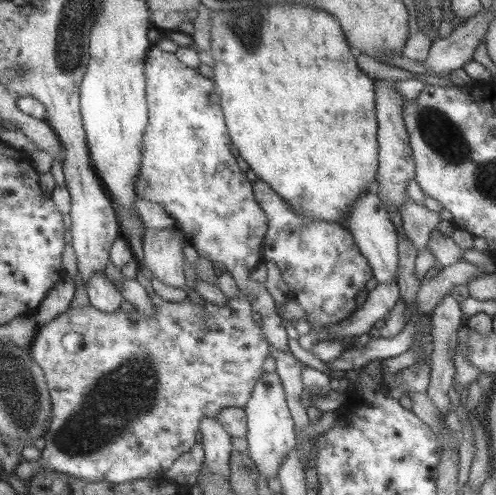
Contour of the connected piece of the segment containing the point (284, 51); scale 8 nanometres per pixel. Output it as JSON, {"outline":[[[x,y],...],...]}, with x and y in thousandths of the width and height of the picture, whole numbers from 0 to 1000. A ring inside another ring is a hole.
{"outline":[[[560,8],[560,12],[524,12],[520,20],[512,20],[512,16],[492,16],[492,20],[468,18],[464,22],[421,22],[427,59],[423,71],[423,103],[427,117],[433,121],[431,131],[431,164],[433,164],[433,184],[444,190],[446,202],[446,218],[454,236],[454,246],[458,253],[458,261],[462,263],[462,273],[470,283],[470,289],[478,295],[482,303],[482,313],[496,323],[502,331],[502,339],[508,341],[516,352],[518,360],[530,364],[536,372],[544,374],[550,386],[556,386],[573,404],[577,412],[583,412],[591,426],[597,432],[611,432],[611,436],[623,436],[633,444],[651,444],[653,448],[681,448],[685,455],[694,455],[698,459],[700,440],[704,438],[704,428],[708,426],[708,416],[748,378],[754,378],[756,360],[760,360],[760,347],[764,337],[764,291],[760,285],[760,267],[762,267],[762,246],[758,238],[758,162],[742,156],[718,127],[718,107],[708,99],[706,91],[702,91],[702,83],[698,83],[698,73],[694,65],[690,65],[690,57],[685,57],[685,48],[681,48],[681,40],[665,28],[653,28],[649,20],[633,20],[633,16],[625,16],[625,12],[601,12],[601,8]]]}

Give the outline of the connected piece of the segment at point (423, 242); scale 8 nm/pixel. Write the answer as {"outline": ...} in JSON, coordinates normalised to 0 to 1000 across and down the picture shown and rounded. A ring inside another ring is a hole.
{"outline":[[[821,394],[821,404],[806,420],[813,463],[827,487],[847,509],[865,493],[873,465],[887,453],[885,428],[871,426],[859,414],[837,410]]]}

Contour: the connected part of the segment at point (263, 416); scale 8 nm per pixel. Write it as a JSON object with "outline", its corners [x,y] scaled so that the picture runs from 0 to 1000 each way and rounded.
{"outline":[[[552,752],[532,756],[510,784],[504,808],[490,824],[498,836],[498,929],[510,935],[532,968],[556,964],[573,925],[599,901],[593,851],[579,818],[567,764]]]}

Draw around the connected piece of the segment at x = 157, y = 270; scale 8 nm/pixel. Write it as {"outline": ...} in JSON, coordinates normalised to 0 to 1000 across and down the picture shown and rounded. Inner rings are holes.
{"outline":[[[357,459],[323,465],[292,463],[288,473],[290,527],[308,558],[351,582],[373,582],[371,489],[373,473]]]}

